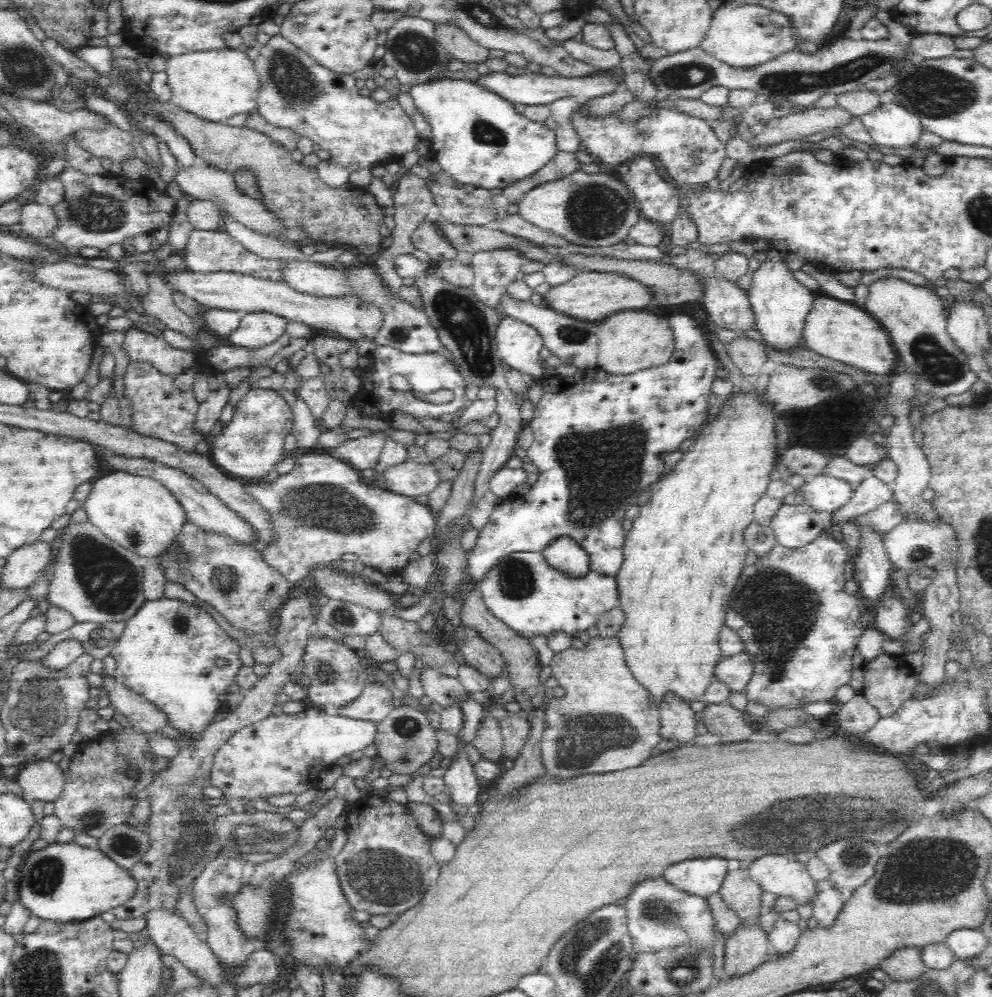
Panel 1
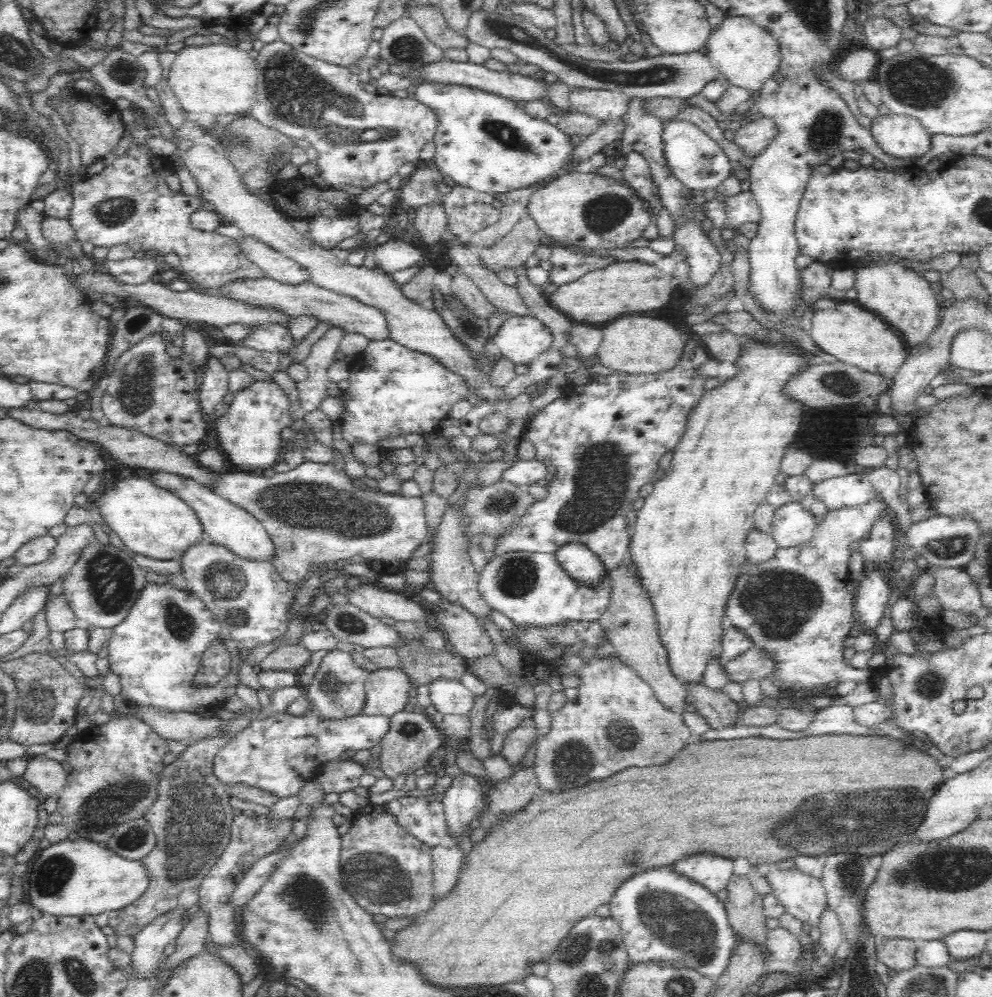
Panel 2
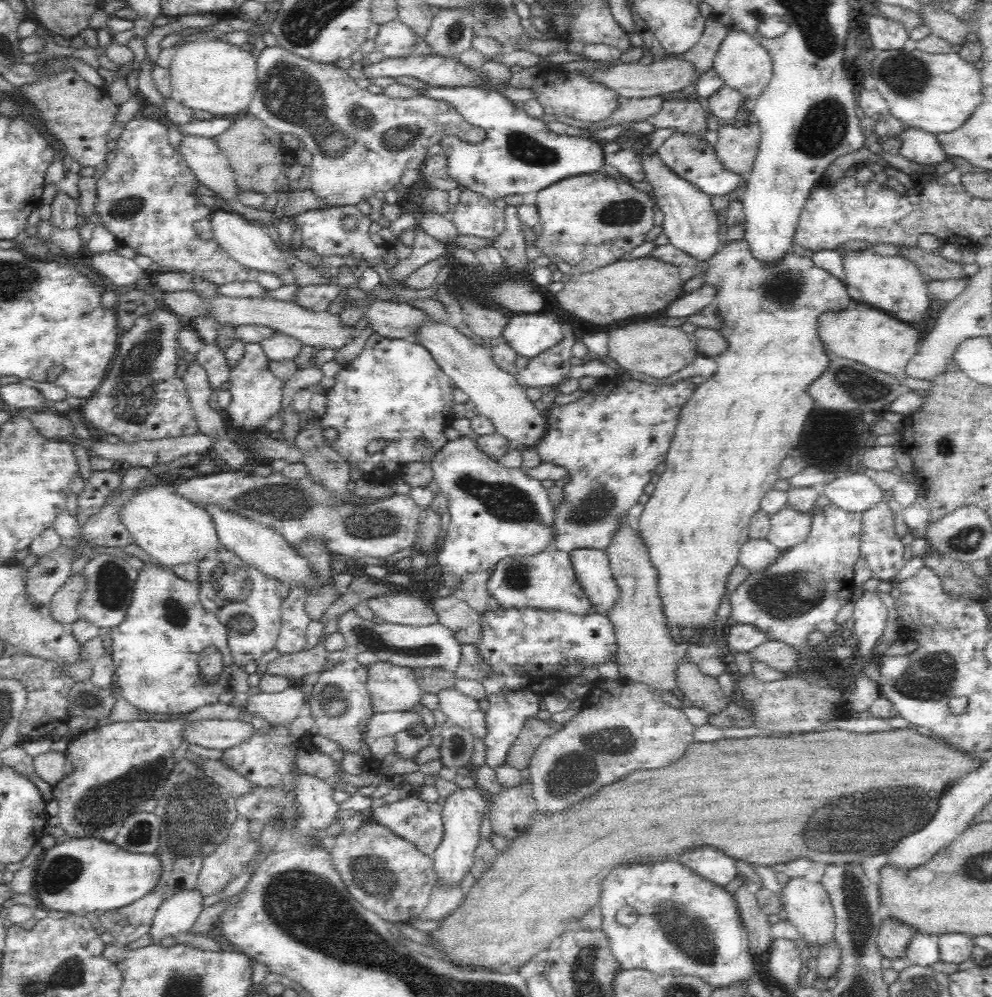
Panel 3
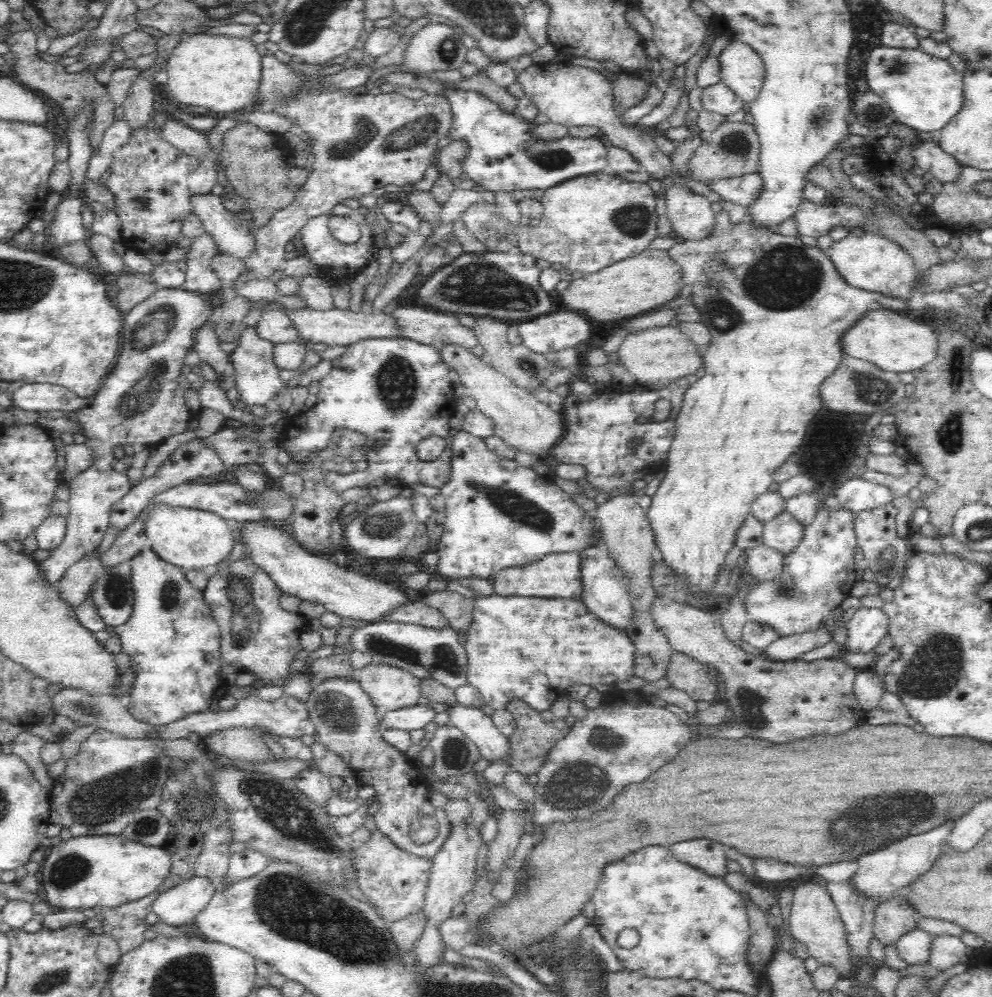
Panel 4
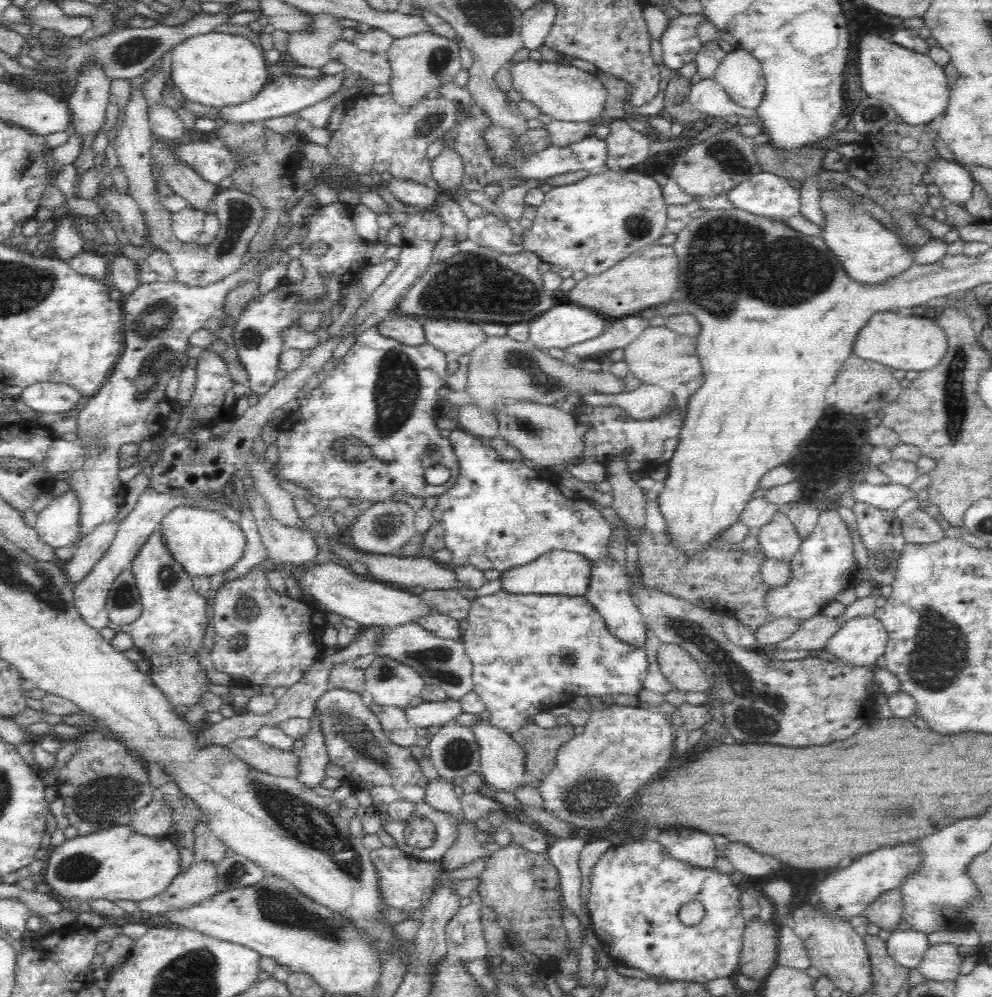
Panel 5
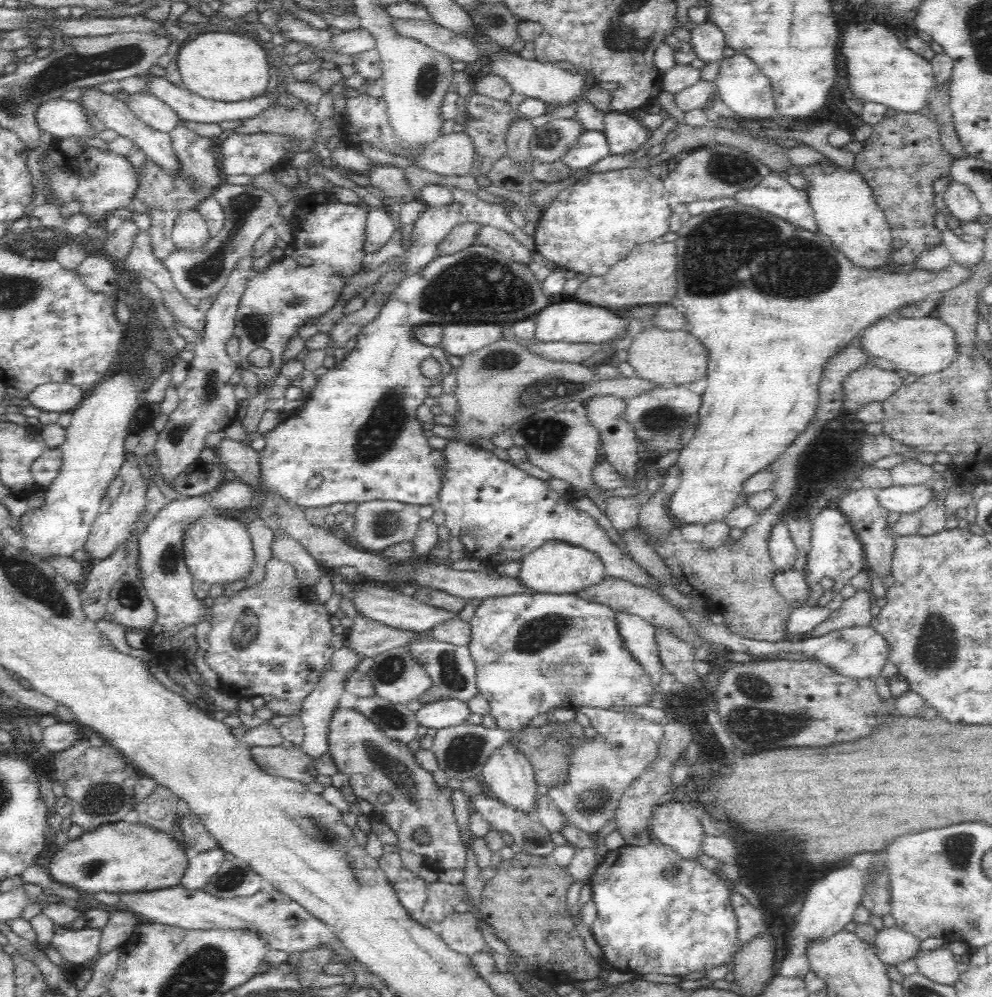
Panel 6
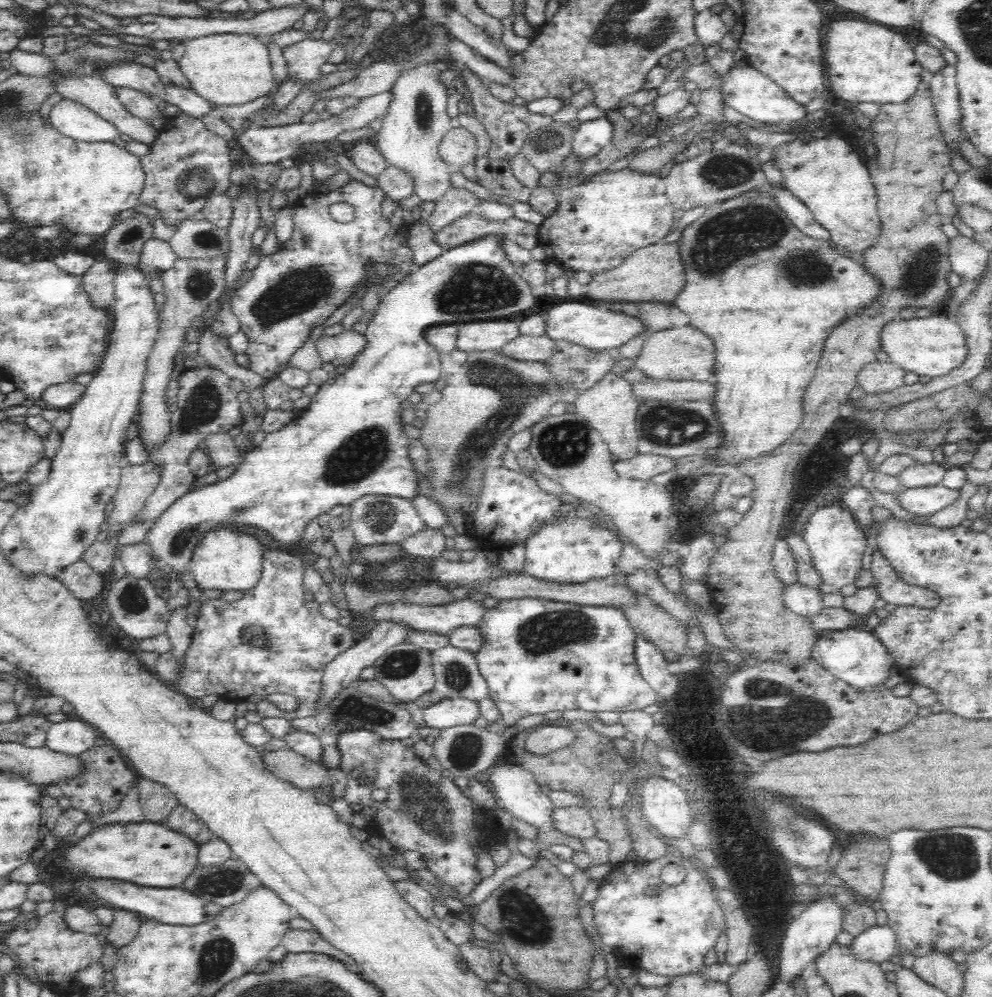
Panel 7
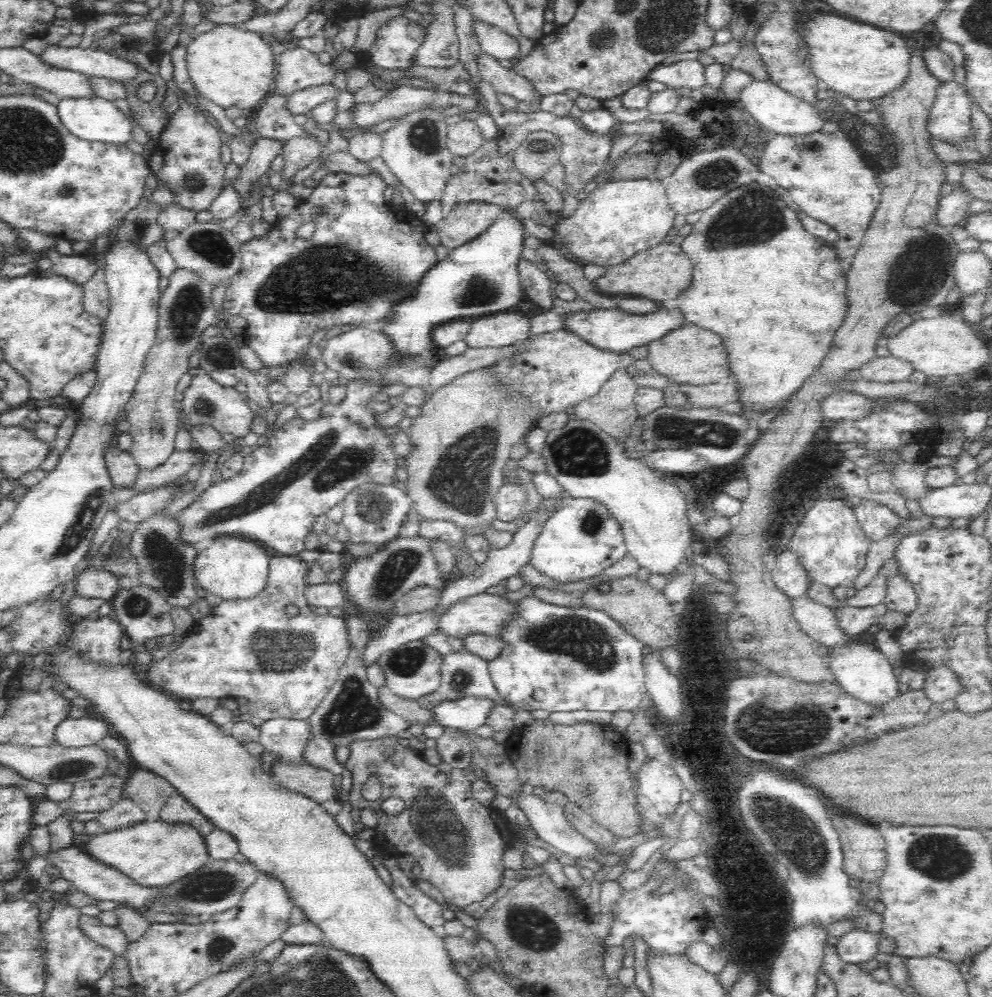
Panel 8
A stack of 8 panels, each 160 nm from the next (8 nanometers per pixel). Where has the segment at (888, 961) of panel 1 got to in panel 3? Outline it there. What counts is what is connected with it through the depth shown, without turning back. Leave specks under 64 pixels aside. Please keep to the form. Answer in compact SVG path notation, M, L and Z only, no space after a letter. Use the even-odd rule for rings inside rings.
M883 913L884 917L880 930L876 934L876 942L884 958L900 958L906 952L908 942L916 934L916 930L909 924Z

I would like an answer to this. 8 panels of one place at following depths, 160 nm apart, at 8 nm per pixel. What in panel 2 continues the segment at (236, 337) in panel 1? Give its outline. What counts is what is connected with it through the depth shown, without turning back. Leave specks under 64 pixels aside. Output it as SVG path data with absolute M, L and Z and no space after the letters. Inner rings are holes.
M266 323L257 326L252 334L244 340L244 346L260 352L272 352L272 354L283 354L296 346L294 337L284 325L278 323Z

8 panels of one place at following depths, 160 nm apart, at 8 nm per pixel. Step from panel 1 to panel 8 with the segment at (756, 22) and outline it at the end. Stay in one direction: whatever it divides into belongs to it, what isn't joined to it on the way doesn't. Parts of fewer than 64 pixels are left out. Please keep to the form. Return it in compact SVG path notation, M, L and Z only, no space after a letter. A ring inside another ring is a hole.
M754 79L741 91L738 101L750 112L750 116L766 129L770 136L808 136L820 131L824 126L825 118L812 105L788 94L782 87L768 81Z

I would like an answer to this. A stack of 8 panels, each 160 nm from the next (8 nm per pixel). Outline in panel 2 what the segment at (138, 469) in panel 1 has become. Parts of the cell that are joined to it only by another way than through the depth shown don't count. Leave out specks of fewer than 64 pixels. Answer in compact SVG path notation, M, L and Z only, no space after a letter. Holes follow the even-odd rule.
M156 471L154 476L150 474L148 479L152 480L158 487L178 495L190 506L201 520L205 532L204 536L208 542L226 547L226 549L238 555L241 559L273 564L275 544L269 537L263 524L253 514L219 497L216 493L210 491L210 489L190 478L178 476L178 474Z

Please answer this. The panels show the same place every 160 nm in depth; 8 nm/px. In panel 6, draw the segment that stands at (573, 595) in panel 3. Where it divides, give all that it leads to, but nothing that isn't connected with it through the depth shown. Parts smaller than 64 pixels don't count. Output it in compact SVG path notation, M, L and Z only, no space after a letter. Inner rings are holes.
M552 538L522 558L520 574L517 577L530 590L533 588L537 592L560 594L584 590L604 580L607 574L602 559L595 552Z

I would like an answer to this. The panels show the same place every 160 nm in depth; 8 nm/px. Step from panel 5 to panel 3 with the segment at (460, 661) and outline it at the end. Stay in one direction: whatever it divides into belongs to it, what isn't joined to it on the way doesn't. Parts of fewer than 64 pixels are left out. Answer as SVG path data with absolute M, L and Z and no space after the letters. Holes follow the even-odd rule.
M349 610L339 618L339 632L348 646L358 648L359 652L369 652L376 661L390 663L392 666L406 667L410 670L446 670L456 676L462 651L455 634L442 623L428 626L408 624L376 624L365 620L355 611Z

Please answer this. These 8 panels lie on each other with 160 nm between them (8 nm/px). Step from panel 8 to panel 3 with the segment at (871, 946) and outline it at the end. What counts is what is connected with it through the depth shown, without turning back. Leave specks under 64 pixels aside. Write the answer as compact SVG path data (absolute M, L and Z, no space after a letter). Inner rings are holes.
M917 932L903 956L907 966L932 967L938 960L938 935Z

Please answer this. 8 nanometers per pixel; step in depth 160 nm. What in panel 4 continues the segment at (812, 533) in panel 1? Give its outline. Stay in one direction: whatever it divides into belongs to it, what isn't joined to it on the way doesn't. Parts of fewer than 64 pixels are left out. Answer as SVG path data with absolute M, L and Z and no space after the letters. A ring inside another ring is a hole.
M785 510L763 525L762 544L780 553L784 558L800 544L803 534L802 525Z

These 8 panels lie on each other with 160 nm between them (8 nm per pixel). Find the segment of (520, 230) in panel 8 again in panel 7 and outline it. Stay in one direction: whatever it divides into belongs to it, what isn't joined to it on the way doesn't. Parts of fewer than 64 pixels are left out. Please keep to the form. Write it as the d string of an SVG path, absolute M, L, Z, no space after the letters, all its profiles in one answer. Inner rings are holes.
M491 235L472 243L467 243L461 246L456 246L450 250L444 251L441 256L438 256L435 260L424 264L422 267L418 267L418 270L412 272L406 280L398 283L392 290L389 290L382 298L380 298L378 310L371 320L368 322L368 329L366 330L366 341L368 346L366 350L362 350L360 354L355 358L354 364L350 368L347 368L344 374L338 375L336 379L325 382L319 386L318 392L312 398L310 405L305 409L302 416L295 416L291 423L286 424L284 428L266 433L265 439L262 441L260 446L256 446L251 451L244 454L243 462L231 474L228 479L219 479L217 482L210 486L202 487L199 490L189 490L182 498L179 498L168 510L165 510L155 521L153 527L147 534L143 543L146 545L148 552L152 558L153 567L158 570L169 569L176 570L178 574L182 571L182 566L186 562L190 562L193 557L193 552L198 543L204 538L204 535L212 529L218 527L227 528L227 526L242 527L252 526L252 528L258 528L258 530L264 530L266 534L269 534L282 550L293 551L294 553L303 553L304 545L303 534L305 533L306 527L313 520L317 520L318 516L327 513L334 506L344 506L344 504L350 504L352 500L364 496L364 494L387 494L388 496L401 496L402 498L410 498L414 496L414 492L419 488L418 480L416 480L416 470L414 469L414 463L410 461L408 457L408 442L410 438L406 433L406 426L400 420L400 403L406 400L414 388L422 382L435 382L442 376L440 372L440 358L438 352L434 349L428 341L426 341L426 334L431 330L432 327L442 324L455 324L463 325L464 322L486 322L496 321L497 319L508 319L508 316L516 314L516 312L528 312L526 316L534 315L537 313L545 314L549 309L554 307L549 297L546 296L534 296L532 289L526 281L522 280L520 276L515 272L512 262L508 259L508 255L504 250L504 238L503 236Z

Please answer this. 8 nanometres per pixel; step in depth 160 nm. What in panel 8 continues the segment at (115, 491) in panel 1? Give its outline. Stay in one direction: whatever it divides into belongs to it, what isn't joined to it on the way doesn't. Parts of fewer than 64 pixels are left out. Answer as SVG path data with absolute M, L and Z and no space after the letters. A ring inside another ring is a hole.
M223 536L215 538L210 546L201 549L194 561L195 582L200 584L212 601L241 601L258 596L266 586L270 557L254 541Z

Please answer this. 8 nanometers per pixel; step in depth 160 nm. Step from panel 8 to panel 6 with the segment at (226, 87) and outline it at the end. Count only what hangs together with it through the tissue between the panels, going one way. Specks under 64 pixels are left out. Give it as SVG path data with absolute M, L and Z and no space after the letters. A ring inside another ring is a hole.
M222 30L187 40L181 45L177 64L184 87L202 98L220 102L240 102L263 95L272 74L270 54L257 39Z

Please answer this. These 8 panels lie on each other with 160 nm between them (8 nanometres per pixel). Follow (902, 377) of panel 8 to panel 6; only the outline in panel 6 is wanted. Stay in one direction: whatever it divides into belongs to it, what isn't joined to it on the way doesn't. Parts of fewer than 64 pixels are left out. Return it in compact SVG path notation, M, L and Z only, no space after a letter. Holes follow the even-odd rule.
M869 360L861 369L855 370L849 377L846 377L843 384L844 409L856 413L865 402L884 402L903 385L902 380L898 371L879 368L872 363L872 360Z

